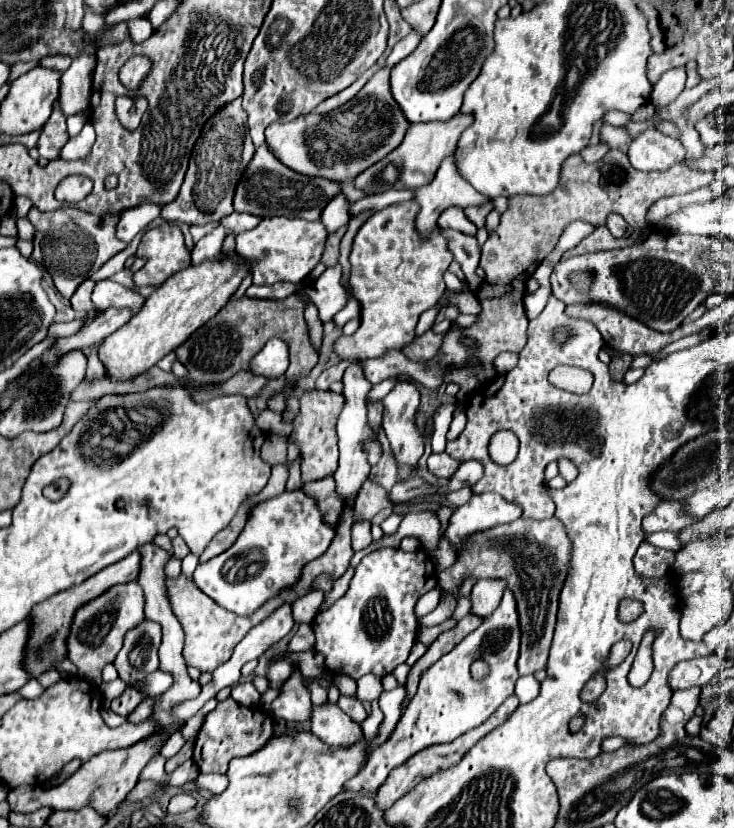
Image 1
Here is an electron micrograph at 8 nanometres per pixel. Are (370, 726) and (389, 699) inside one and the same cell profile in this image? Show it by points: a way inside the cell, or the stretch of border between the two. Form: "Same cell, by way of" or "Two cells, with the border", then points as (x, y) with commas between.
Two cells, with the border (369, 746), (370, 742), (376, 737), (376, 734), (378, 733), (380, 725), (382, 724), (384, 718), (383, 713), (379, 707), (379, 699)

